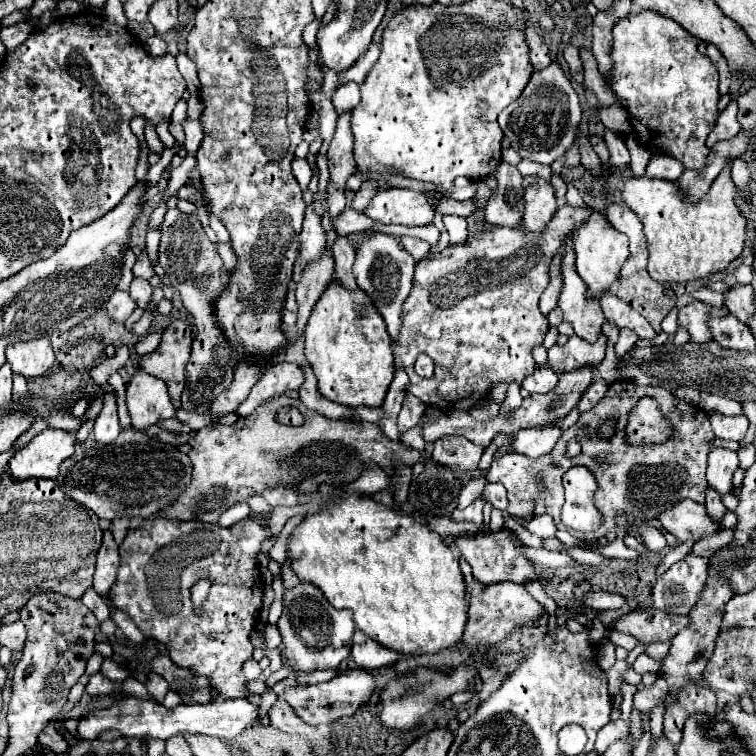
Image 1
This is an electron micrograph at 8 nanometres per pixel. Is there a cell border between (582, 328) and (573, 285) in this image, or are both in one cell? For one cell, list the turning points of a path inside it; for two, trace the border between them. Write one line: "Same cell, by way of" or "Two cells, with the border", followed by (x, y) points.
Same cell, by way of (578, 307)

